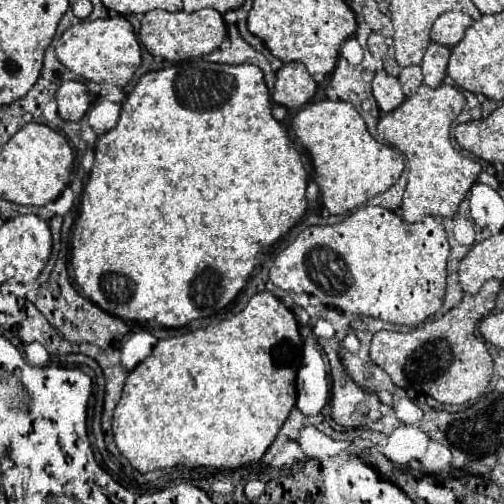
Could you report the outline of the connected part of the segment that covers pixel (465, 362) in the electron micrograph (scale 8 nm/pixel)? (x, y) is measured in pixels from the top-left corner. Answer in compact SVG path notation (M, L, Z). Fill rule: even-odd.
M492 278L480 292L464 294L452 310L434 322L424 322L410 332L376 332L370 342L370 360L380 366L398 388L418 386L440 404L468 404L478 400L492 380L492 356L472 330L476 322L494 308L498 290L500 286Z

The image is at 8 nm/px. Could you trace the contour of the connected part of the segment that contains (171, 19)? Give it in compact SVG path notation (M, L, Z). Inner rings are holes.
M202 8L196 12L166 12L150 10L144 14L138 36L140 43L150 50L150 54L166 60L188 60L196 56L206 56L220 46L224 40L226 26L222 16L212 8Z

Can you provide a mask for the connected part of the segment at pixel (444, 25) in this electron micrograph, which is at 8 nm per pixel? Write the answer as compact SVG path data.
M448 12L436 18L432 26L432 40L444 46L454 46L464 38L465 31L474 23L468 15Z

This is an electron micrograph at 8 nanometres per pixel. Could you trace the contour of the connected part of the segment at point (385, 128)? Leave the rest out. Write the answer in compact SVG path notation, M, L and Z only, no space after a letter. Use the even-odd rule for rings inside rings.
M440 84L438 88L428 88L428 86L420 86L416 90L416 94L408 96L404 100L404 104L388 114L382 114L378 120L378 134L382 140L390 142L394 148L398 148L410 168L408 174L408 186L404 190L404 198L402 198L402 218L406 222L418 222L420 218L434 214L434 216L452 216L460 204L460 200L464 198L464 194L472 188L472 184L476 182L476 176L482 172L482 164L474 158L464 156L463 151L452 142L452 122L458 116L458 112L462 112L464 108L464 98L458 92L458 88L448 86L448 84Z

